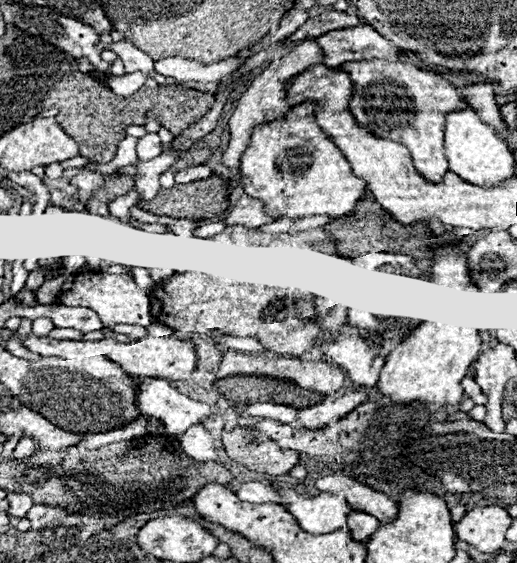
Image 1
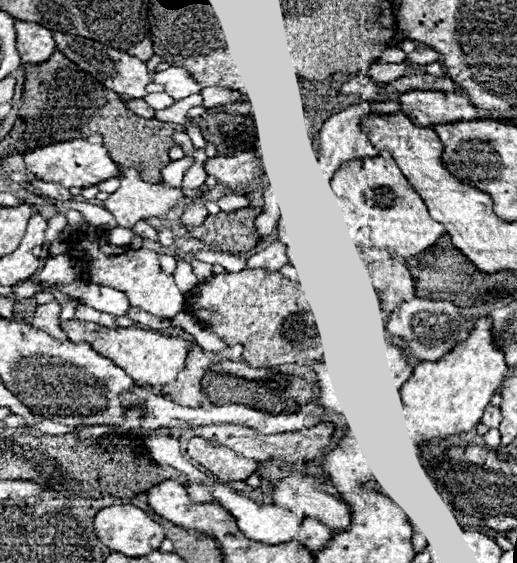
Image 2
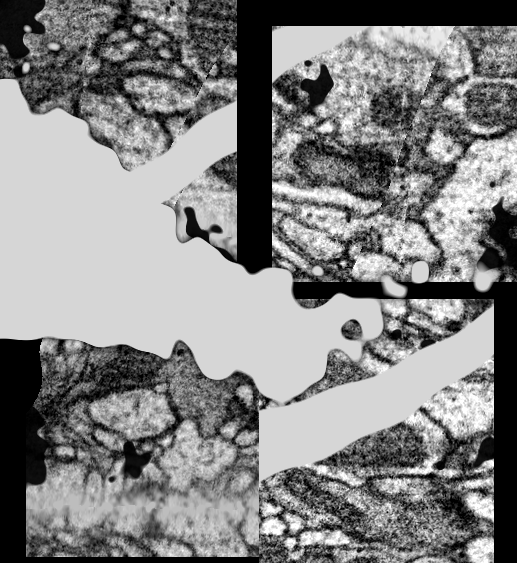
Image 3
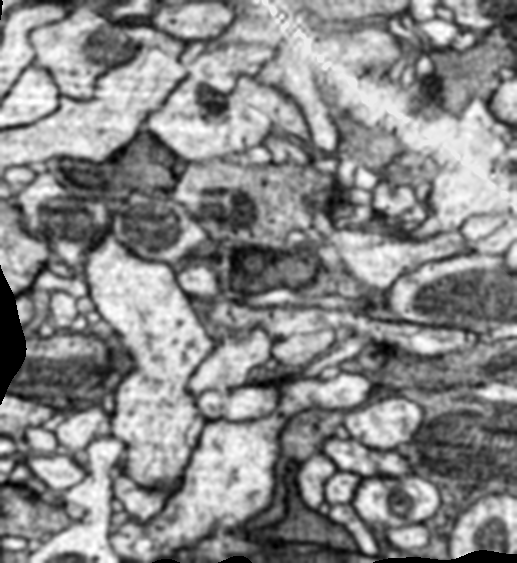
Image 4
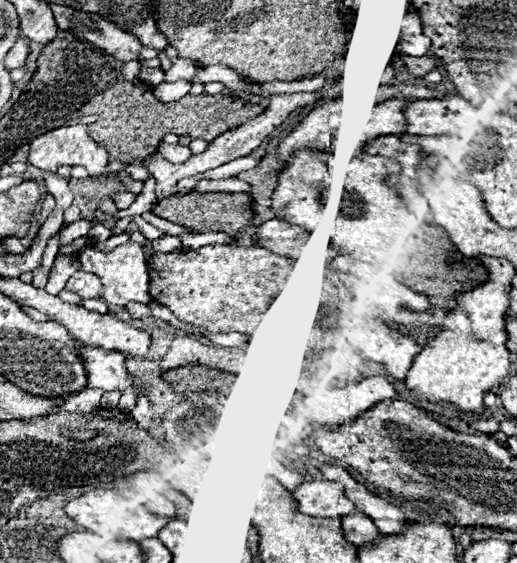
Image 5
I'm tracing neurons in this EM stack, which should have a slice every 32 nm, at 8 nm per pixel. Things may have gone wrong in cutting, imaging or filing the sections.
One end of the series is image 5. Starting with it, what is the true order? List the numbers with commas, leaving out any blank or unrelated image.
5, 1, 2, 3, 4

